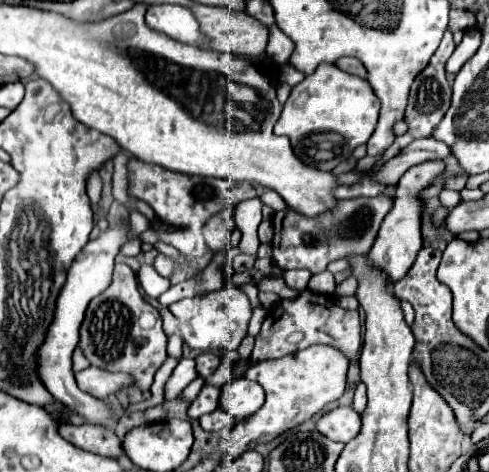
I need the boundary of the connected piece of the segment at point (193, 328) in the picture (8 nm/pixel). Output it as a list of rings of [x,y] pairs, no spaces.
[[[221,288],[217,292],[209,292],[201,298],[199,302],[199,310],[197,314],[185,322],[181,326],[181,334],[183,340],[201,352],[217,352],[217,350],[237,350],[241,340],[247,336],[248,324],[252,316],[252,307],[250,307],[249,298],[247,294],[239,288]]]

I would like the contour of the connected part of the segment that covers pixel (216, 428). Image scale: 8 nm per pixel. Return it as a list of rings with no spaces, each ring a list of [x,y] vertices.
[[[219,408],[219,410],[215,410],[215,412],[211,412],[211,414],[203,416],[203,418],[199,418],[199,422],[201,422],[203,430],[209,430],[209,432],[221,432],[221,430],[233,426],[235,420],[233,420],[227,412],[223,412],[223,410]]]

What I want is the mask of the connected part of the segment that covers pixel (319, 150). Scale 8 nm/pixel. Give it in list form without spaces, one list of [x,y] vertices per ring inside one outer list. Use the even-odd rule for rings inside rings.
[[[323,64],[315,74],[305,76],[303,82],[293,86],[281,118],[275,124],[275,134],[289,136],[295,156],[305,164],[331,172],[357,146],[367,144],[377,126],[379,108],[379,100],[367,80],[347,74],[335,64]]]

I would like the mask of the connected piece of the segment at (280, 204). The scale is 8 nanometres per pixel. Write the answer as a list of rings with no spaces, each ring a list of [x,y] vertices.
[[[267,190],[265,194],[261,194],[261,200],[263,200],[263,204],[267,204],[267,206],[273,208],[273,210],[283,210],[283,208],[287,208],[287,204],[283,202],[283,198],[279,198],[279,194],[275,194],[273,190]]]

